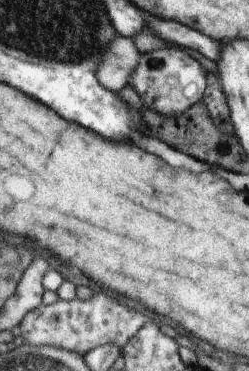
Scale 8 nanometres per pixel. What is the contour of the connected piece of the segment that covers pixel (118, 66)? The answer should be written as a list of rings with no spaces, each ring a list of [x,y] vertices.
[[[117,35],[105,49],[102,61],[95,71],[99,83],[112,92],[118,92],[126,85],[126,81],[136,66],[139,57],[131,38]]]

